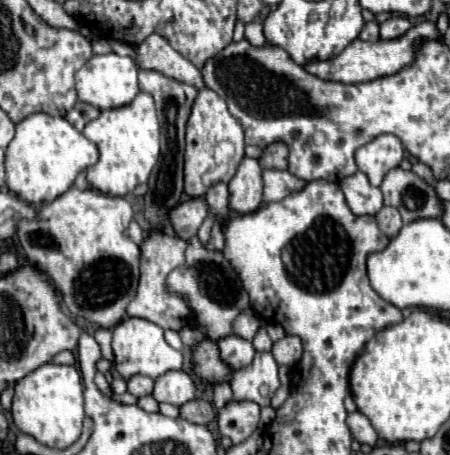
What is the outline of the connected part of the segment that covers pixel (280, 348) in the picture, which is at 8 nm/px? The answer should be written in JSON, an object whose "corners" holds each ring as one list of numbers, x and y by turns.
{"corners":[[286,336,272,346,272,354,280,366,294,366,299,362,302,352,302,342,297,336]]}

